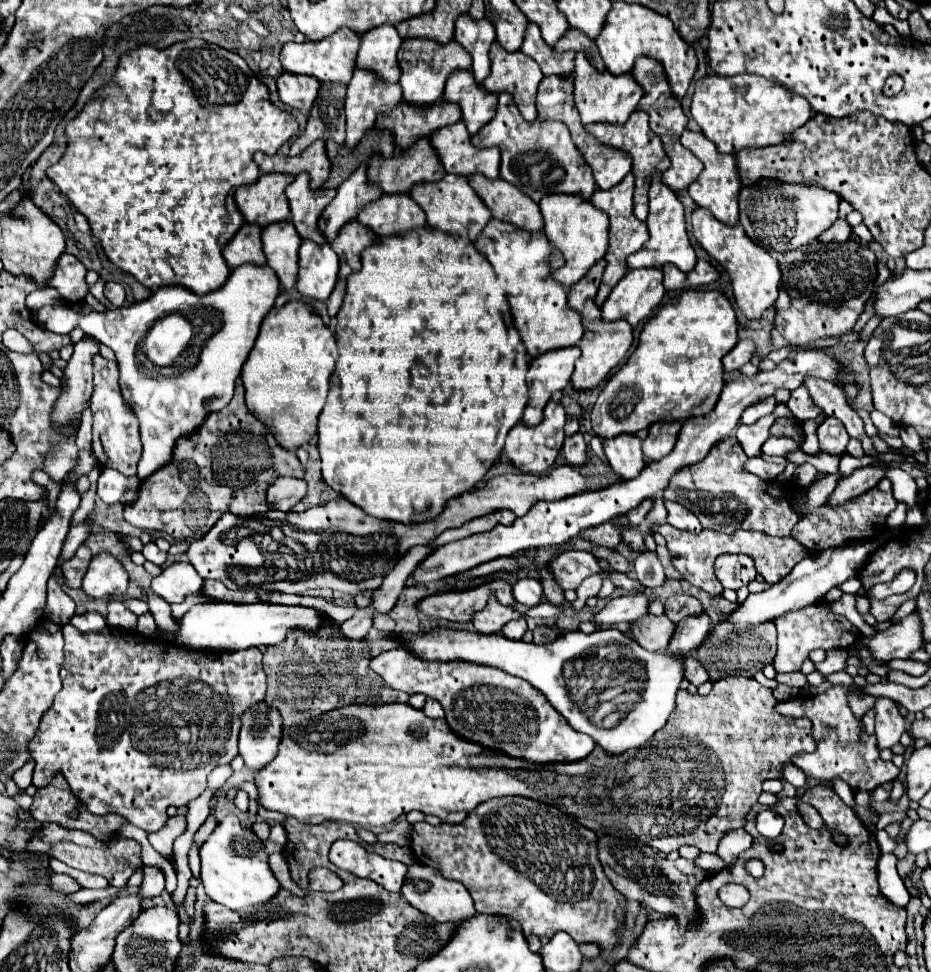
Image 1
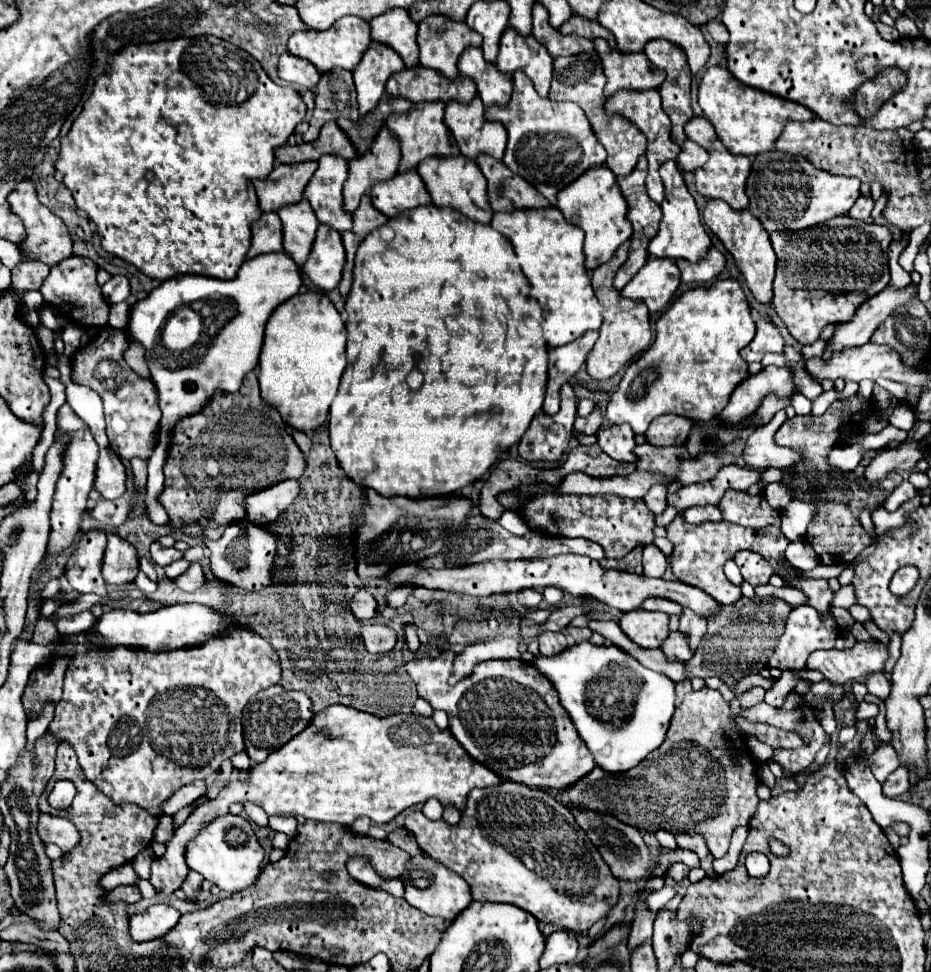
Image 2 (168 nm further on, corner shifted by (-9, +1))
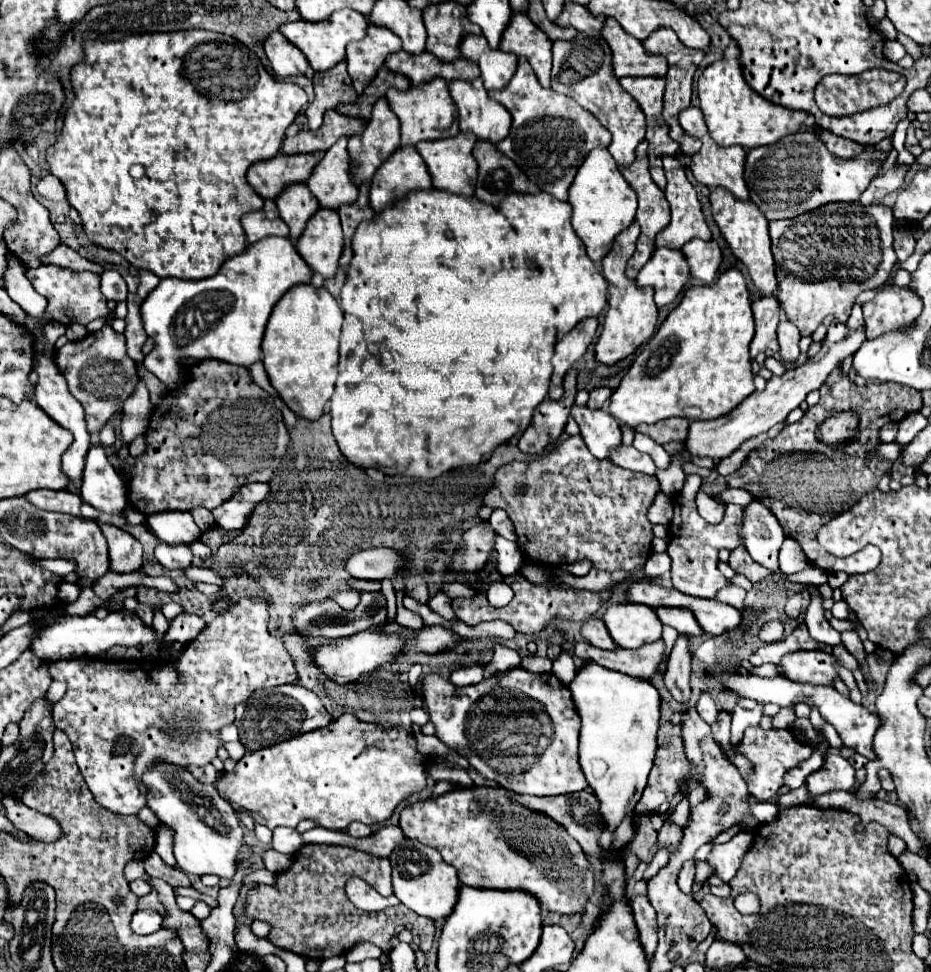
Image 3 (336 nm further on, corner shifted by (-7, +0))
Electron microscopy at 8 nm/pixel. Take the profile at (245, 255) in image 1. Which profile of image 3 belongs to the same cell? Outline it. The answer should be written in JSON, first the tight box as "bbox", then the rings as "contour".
{"bbox":[242,201,288,243],"contour":[[[264,201],[264,207],[260,211],[248,213],[246,217],[242,217],[242,227],[246,231],[246,239],[248,243],[258,243],[264,237],[288,237],[288,227],[286,223],[280,219],[276,203],[274,201]]]}

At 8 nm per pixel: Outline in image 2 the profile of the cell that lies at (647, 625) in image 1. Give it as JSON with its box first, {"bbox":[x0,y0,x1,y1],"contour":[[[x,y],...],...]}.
{"bbox":[618,610,670,648],"contour":[[[650,610],[622,612],[618,624],[622,632],[642,648],[658,648],[670,632],[668,616],[664,616],[664,612],[650,612]]]}

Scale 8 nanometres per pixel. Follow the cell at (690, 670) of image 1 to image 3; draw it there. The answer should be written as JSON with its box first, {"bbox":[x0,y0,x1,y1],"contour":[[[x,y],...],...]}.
{"bbox":[582,617,616,649],"contour":[[[592,617],[582,625],[582,637],[600,649],[616,649],[610,641],[610,633],[606,633],[606,625],[602,625],[602,619],[598,617]]]}

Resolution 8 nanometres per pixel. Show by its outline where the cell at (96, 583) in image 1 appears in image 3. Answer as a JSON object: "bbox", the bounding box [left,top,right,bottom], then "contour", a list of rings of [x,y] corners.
{"bbox":[102,525,142,573],"contour":[[[102,525],[102,533],[110,549],[110,571],[130,573],[142,567],[142,545],[130,533],[112,525]]]}

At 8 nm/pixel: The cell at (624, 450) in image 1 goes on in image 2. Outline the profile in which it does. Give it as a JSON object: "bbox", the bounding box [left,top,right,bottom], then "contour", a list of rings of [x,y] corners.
{"bbox":[596,424,636,462],"contour":[[[602,424],[602,428],[596,432],[598,446],[604,454],[618,462],[636,462],[636,456],[632,456],[634,432],[628,424]]]}

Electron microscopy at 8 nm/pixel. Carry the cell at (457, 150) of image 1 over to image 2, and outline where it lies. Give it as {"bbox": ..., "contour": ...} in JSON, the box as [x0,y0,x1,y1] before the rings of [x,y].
{"bbox":[444,96,506,160],"contour":[[[474,96],[472,102],[466,104],[450,100],[444,112],[444,122],[454,134],[464,156],[476,158],[480,152],[486,152],[502,160],[506,144],[504,126],[484,118],[484,104],[480,102],[480,96]]]}

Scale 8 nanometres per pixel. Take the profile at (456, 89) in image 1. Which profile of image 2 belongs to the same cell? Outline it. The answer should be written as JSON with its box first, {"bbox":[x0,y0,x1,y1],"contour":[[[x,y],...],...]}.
{"bbox":[458,48,514,106],"contour":[[[466,48],[458,60],[458,68],[462,76],[470,76],[476,82],[484,106],[492,106],[494,102],[506,104],[510,100],[514,88],[512,74],[504,74],[496,70],[496,64],[486,62],[482,48]]]}

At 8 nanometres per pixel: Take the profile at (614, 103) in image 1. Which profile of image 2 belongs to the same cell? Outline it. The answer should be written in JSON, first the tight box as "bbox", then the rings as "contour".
{"bbox":[594,38,664,98],"contour":[[[596,38],[594,46],[604,64],[606,82],[606,98],[610,98],[616,90],[648,90],[658,88],[664,82],[664,70],[650,64],[644,52],[624,54],[618,48],[612,50],[604,38]]]}

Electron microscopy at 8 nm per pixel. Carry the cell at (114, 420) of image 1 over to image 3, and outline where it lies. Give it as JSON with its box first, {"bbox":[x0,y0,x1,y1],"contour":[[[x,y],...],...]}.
{"bbox":[54,325,136,433],"contour":[[[110,325],[102,327],[98,333],[84,337],[82,341],[70,341],[62,349],[56,351],[54,361],[58,361],[58,369],[68,381],[70,393],[82,403],[86,413],[86,425],[90,433],[100,433],[100,429],[122,411],[122,401],[128,399],[136,385],[136,363],[126,355],[126,337],[116,333]]]}

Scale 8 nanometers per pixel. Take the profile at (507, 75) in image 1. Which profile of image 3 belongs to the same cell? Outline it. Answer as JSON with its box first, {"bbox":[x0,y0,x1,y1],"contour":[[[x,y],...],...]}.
{"bbox":[500,13,552,87],"contour":[[[516,13],[506,31],[502,33],[500,49],[504,53],[516,53],[526,57],[534,69],[542,87],[550,87],[550,67],[552,67],[552,41],[538,29],[526,15]]]}

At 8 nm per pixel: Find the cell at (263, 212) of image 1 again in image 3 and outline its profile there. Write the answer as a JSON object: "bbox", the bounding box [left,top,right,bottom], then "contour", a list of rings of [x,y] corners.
{"bbox":[248,153,324,199],"contour":[[[324,153],[310,155],[276,155],[268,161],[258,161],[248,169],[248,183],[262,199],[276,199],[288,185],[306,183]]]}

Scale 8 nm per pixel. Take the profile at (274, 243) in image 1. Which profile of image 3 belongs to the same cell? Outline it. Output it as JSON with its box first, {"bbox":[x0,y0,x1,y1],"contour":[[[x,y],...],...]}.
{"bbox":[276,183,318,241],"contour":[[[296,183],[284,189],[284,193],[276,199],[276,205],[280,217],[290,227],[290,241],[296,241],[298,235],[302,235],[306,221],[310,221],[310,217],[318,211],[318,201],[314,195],[310,195],[304,183]]]}

